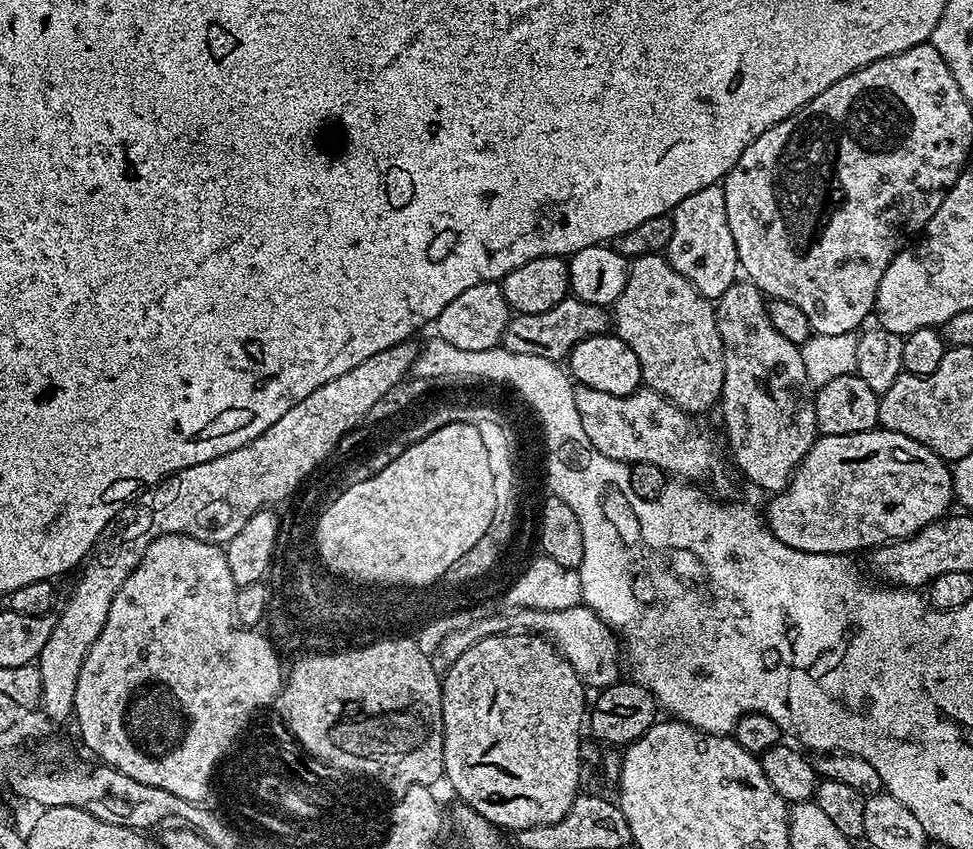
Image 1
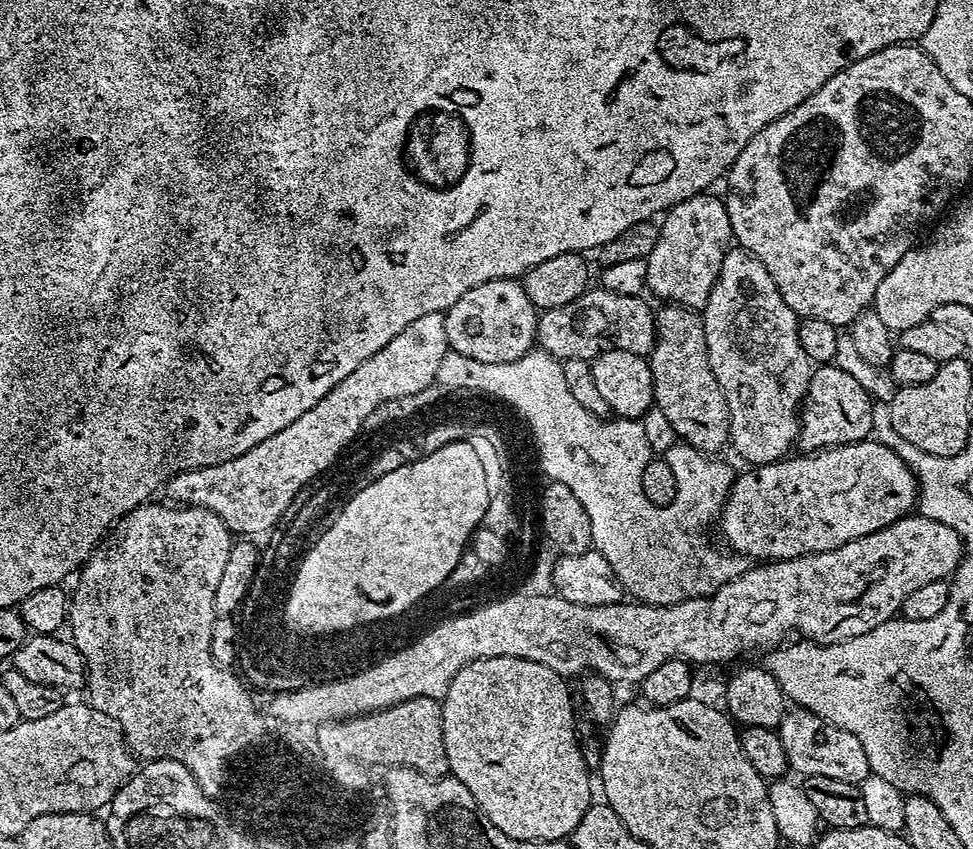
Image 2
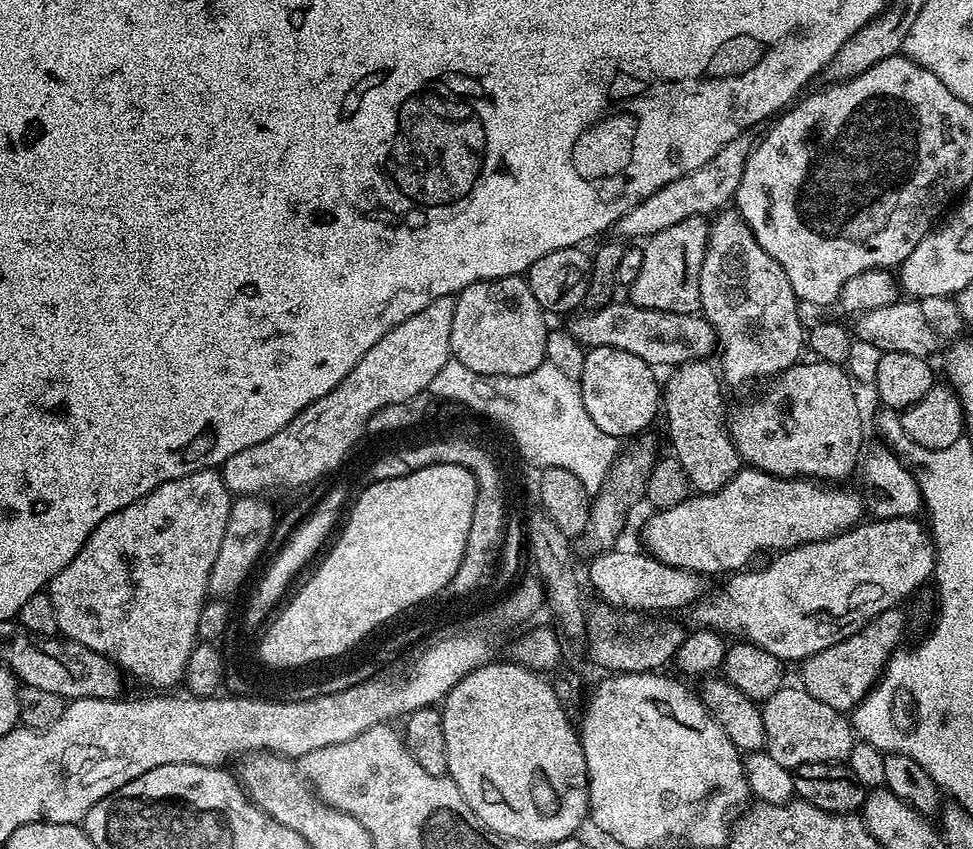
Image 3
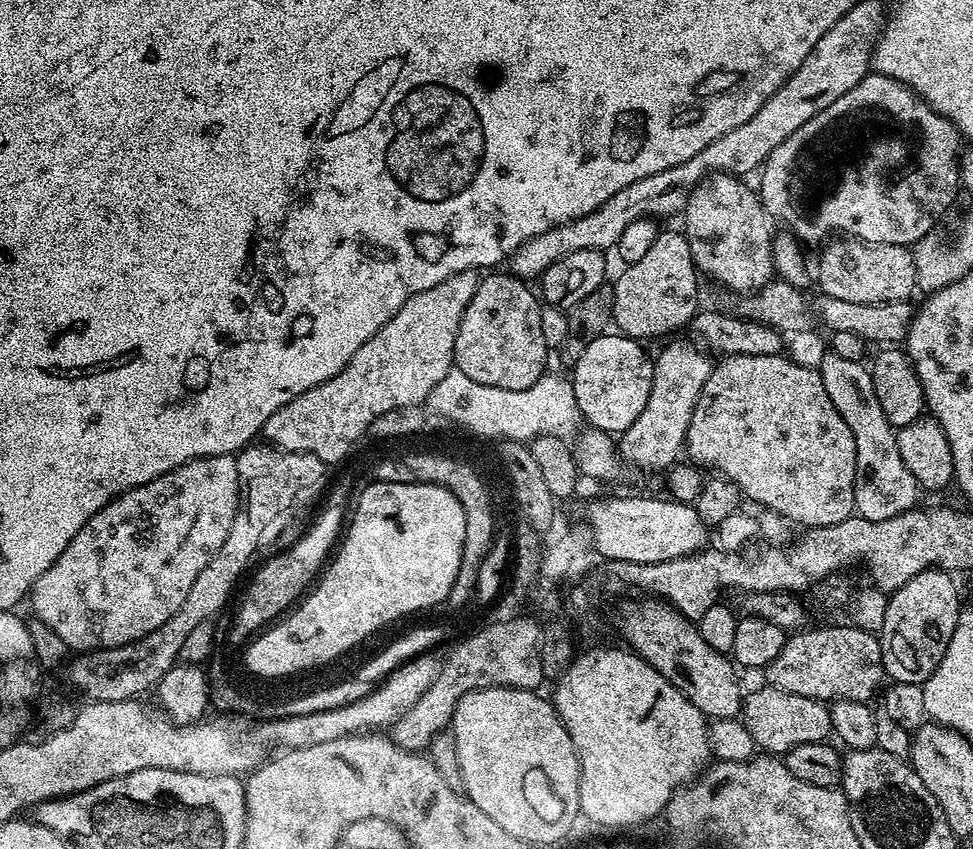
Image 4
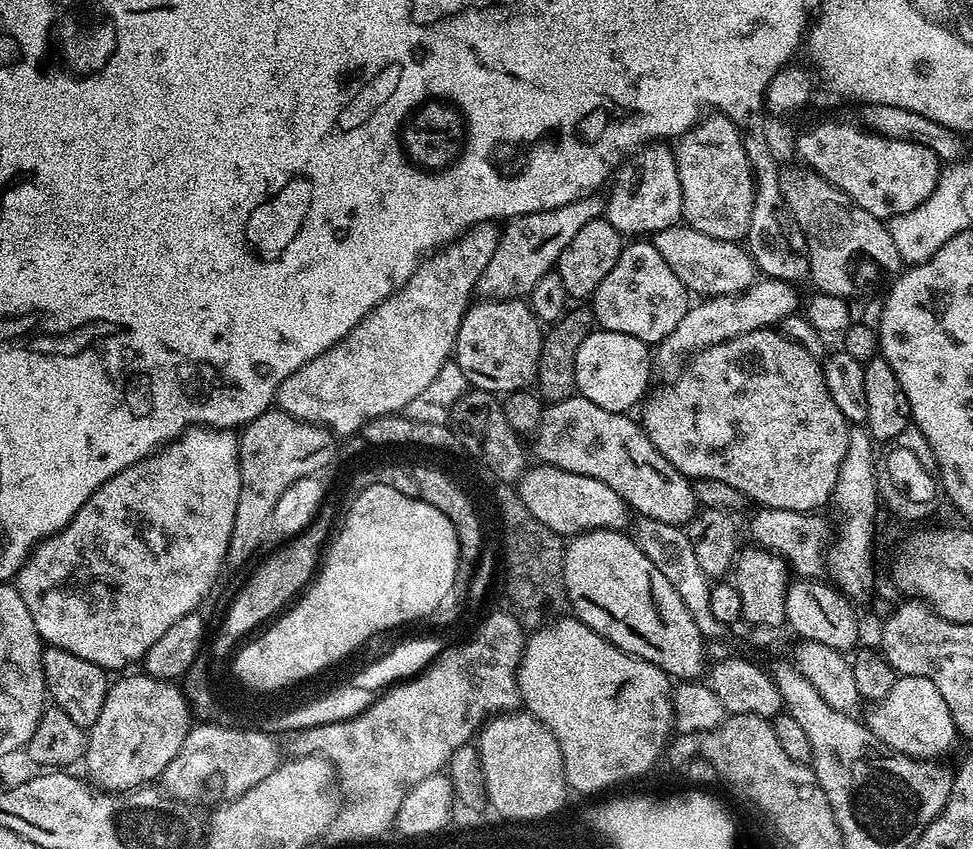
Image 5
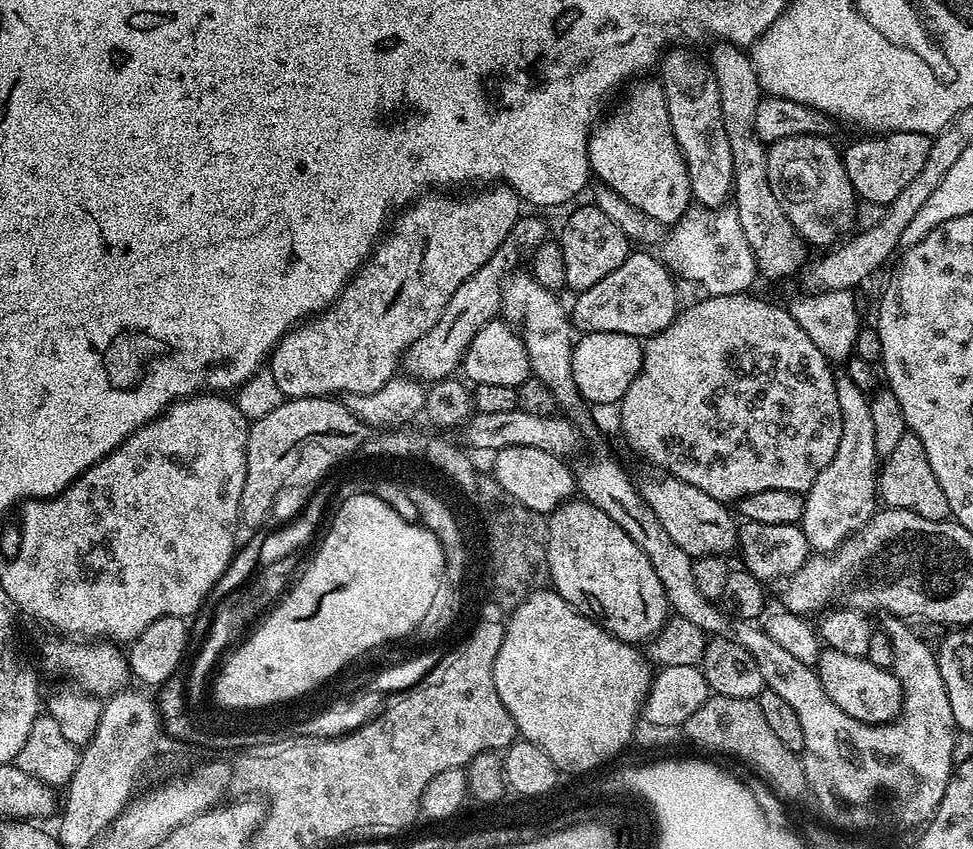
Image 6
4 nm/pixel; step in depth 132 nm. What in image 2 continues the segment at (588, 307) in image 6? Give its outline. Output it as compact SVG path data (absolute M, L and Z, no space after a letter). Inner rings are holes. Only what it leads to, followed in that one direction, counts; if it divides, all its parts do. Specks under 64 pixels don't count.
M699 192L678 202L663 213L659 221L660 237L654 250L647 254L647 291L661 296L661 301L679 304L682 308L702 310L710 298L710 290L718 278L724 253L733 239L728 211L719 195Z

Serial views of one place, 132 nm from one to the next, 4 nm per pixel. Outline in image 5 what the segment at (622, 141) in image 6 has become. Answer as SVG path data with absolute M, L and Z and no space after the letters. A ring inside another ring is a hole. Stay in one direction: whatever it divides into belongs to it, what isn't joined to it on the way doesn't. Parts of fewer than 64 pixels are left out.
M652 142L633 151L614 173L610 184L612 197L606 200L606 218L610 226L617 228L625 237L640 238L681 223L682 190L676 157L673 149L666 145L664 142Z

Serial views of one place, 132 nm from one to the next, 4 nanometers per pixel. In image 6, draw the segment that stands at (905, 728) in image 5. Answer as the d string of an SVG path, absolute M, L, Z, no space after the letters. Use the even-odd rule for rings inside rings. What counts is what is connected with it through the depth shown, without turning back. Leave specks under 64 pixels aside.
M825 647L818 661L818 675L830 702L859 724L888 726L899 717L903 706L903 688L896 673L874 666L862 656L847 656L842 650Z

